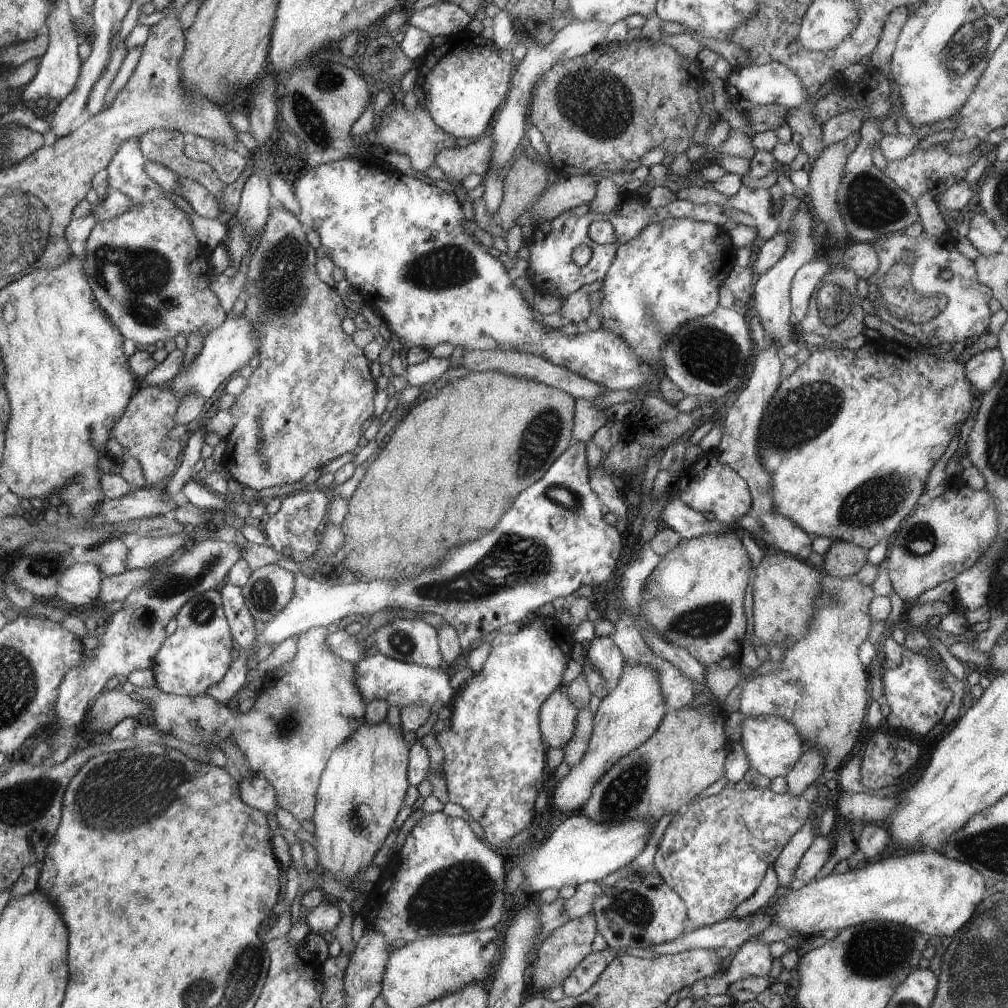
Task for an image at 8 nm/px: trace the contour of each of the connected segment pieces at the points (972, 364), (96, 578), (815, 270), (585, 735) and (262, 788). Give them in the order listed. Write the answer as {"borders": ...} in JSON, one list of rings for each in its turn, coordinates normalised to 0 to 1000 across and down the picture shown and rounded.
{"borders":[[[[990,344],[977,346],[957,359],[957,366],[966,388],[973,392],[985,384],[995,372],[995,351]]],[[[75,559],[60,572],[57,590],[66,599],[84,603],[98,593],[102,573],[95,561]]],[[[815,256],[795,264],[790,270],[787,278],[787,317],[794,319],[800,313],[803,303],[803,298],[812,284],[812,280],[817,276],[817,273],[822,269],[822,266],[828,262],[821,261]]],[[[589,699],[574,703],[571,713],[571,724],[565,736],[560,743],[560,756],[564,762],[569,762],[577,756],[580,744],[584,739],[584,734],[588,725]]],[[[250,771],[240,773],[237,778],[237,789],[242,798],[260,806],[272,806],[275,799],[272,781],[264,774]]]]}

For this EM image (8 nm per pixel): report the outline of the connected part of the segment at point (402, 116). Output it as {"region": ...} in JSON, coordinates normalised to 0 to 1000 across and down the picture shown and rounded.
{"region":[[[397,97],[373,119],[369,129],[373,130],[376,145],[403,152],[407,156],[409,167],[415,171],[422,171],[431,164],[433,154],[438,149],[454,147],[452,137],[440,131],[422,107],[415,103],[410,111],[404,111]]]}

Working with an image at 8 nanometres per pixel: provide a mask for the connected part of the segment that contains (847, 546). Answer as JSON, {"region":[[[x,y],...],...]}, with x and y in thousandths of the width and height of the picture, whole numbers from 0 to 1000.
{"region":[[[826,537],[815,563],[826,572],[845,574],[859,558],[860,547],[854,542],[843,537]]]}

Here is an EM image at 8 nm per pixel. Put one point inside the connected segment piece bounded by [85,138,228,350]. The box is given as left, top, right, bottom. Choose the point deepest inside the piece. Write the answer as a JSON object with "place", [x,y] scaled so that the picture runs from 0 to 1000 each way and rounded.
{"place":[148,268]}

